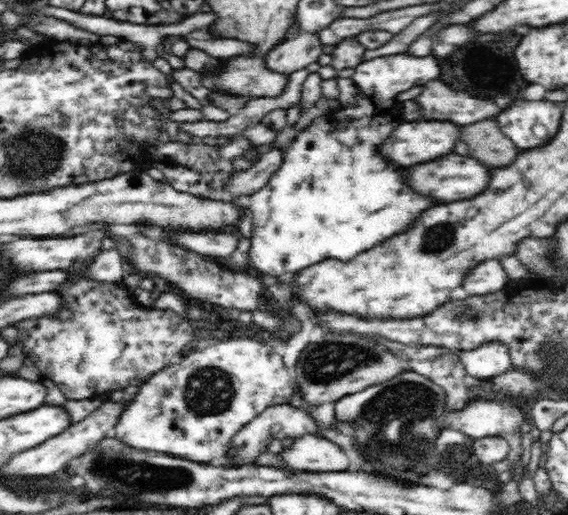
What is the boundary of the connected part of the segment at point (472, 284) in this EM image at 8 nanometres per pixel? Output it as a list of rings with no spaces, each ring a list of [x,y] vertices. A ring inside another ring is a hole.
[[[491,258],[477,262],[471,269],[466,269],[462,275],[460,287],[470,295],[481,296],[499,291],[506,285],[506,281],[509,281],[509,278],[501,263]]]

